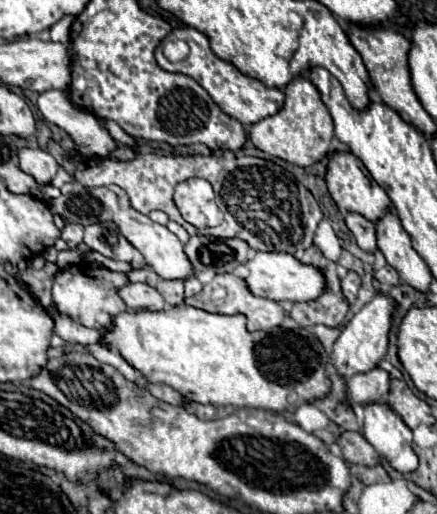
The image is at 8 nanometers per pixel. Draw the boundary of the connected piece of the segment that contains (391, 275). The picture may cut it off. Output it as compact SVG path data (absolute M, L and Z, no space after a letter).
M386 265L386 267L378 269L378 271L374 273L374 277L376 277L380 283L388 283L388 285L400 285L400 277L398 277L396 269L394 269L394 267L390 267L390 265Z

